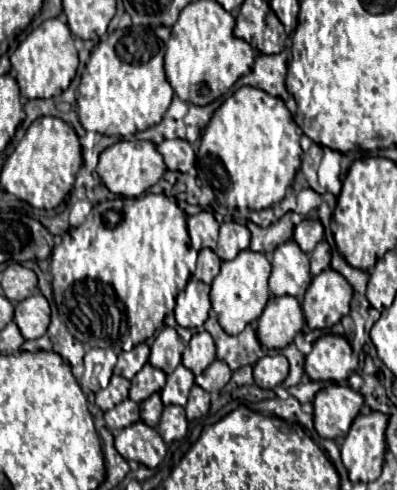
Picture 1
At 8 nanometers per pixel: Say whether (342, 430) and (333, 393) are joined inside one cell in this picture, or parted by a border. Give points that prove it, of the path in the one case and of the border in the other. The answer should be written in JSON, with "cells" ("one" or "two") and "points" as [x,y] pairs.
{"cells":"one","points":[[344,422]]}

